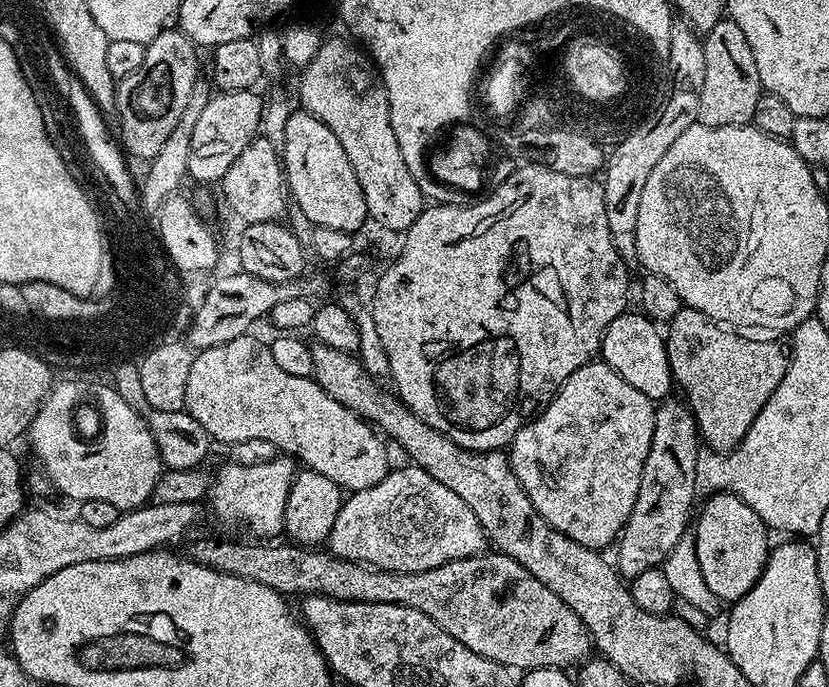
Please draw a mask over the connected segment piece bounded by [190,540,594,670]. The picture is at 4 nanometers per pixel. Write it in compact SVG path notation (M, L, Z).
M196 540L192 544L191 559L202 566L210 566L219 572L234 574L238 578L250 578L254 582L262 582L262 586L270 586L285 594L293 592L296 598L306 596L329 596L331 600L353 600L354 602L390 602L398 606L406 606L426 614L446 634L458 638L462 646L474 650L474 654L482 654L482 658L490 658L494 662L513 670L530 668L562 668L571 669L579 666L593 655L594 645L587 626L530 570L526 570L514 558L505 552L485 550L470 558L458 558L454 562L446 562L442 566L434 566L421 572L391 572L359 564L356 560L343 560L333 556L327 550L317 550L312 546L301 546L295 542L252 542L243 544L240 540Z

